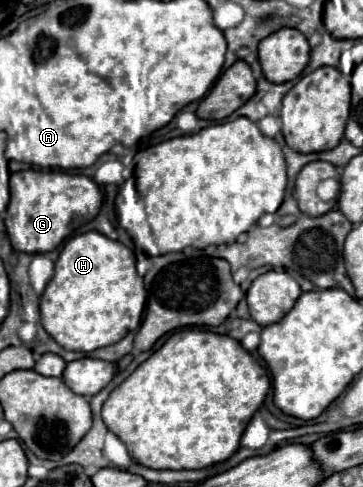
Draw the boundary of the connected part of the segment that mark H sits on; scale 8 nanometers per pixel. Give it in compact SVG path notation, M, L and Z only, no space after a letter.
M91 230L85 234L73 236L65 242L55 262L55 274L41 296L41 322L43 322L43 328L55 338L55 342L59 342L65 350L93 352L97 348L119 342L121 338L127 336L127 332L139 330L145 298L147 298L147 292L143 286L143 278L139 278L135 270L133 252L121 242L109 240L101 232Z

